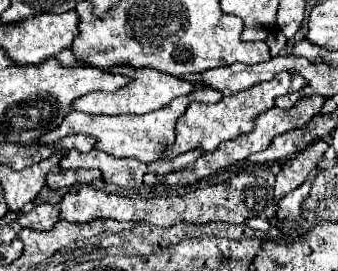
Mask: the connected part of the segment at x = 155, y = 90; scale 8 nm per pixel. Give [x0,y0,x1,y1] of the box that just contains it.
[73,67,195,115]

